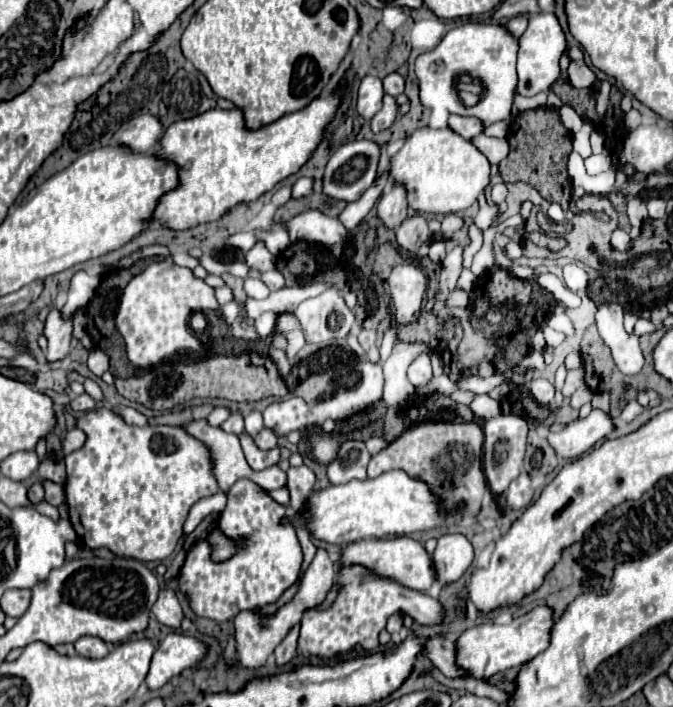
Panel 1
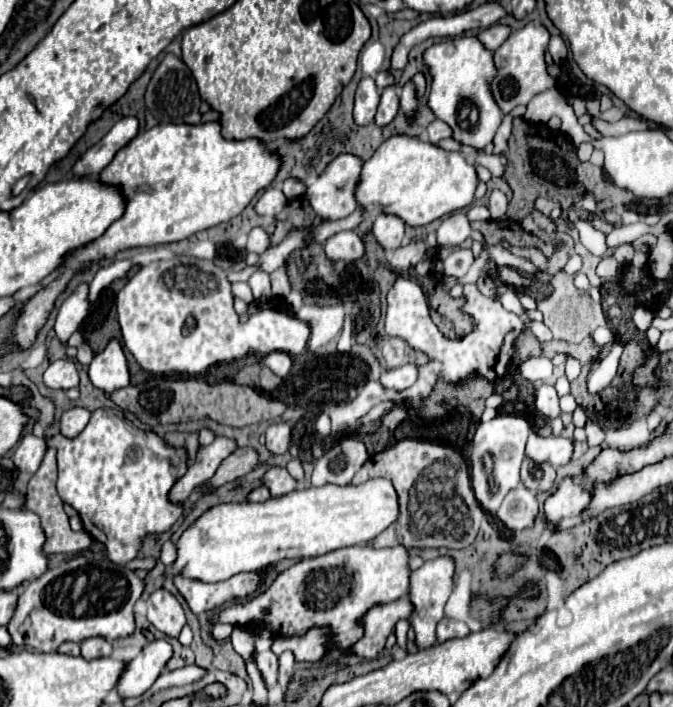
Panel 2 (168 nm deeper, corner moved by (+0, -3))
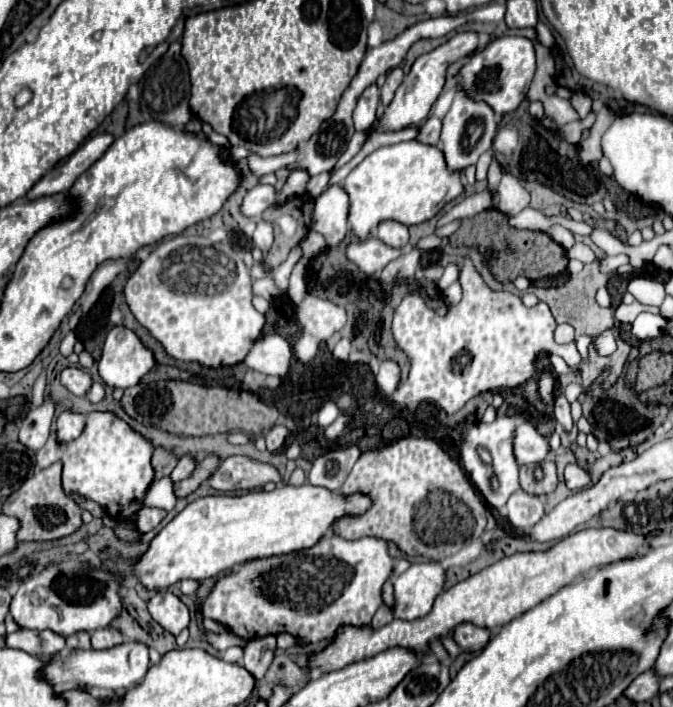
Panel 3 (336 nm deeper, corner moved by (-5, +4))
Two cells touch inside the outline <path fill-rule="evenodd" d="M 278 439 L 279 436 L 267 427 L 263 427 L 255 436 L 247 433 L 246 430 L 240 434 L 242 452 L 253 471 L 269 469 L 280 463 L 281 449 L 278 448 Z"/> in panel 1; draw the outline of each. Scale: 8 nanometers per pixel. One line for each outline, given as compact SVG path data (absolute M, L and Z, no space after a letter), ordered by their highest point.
M263 427L257 435L254 436L254 442L256 442L257 447L262 450L273 449L278 446L279 436L276 435L272 429Z
M246 430L240 434L239 441L246 461L253 471L269 469L280 463L281 449L278 446L273 449L262 450L254 442L254 436L247 433Z

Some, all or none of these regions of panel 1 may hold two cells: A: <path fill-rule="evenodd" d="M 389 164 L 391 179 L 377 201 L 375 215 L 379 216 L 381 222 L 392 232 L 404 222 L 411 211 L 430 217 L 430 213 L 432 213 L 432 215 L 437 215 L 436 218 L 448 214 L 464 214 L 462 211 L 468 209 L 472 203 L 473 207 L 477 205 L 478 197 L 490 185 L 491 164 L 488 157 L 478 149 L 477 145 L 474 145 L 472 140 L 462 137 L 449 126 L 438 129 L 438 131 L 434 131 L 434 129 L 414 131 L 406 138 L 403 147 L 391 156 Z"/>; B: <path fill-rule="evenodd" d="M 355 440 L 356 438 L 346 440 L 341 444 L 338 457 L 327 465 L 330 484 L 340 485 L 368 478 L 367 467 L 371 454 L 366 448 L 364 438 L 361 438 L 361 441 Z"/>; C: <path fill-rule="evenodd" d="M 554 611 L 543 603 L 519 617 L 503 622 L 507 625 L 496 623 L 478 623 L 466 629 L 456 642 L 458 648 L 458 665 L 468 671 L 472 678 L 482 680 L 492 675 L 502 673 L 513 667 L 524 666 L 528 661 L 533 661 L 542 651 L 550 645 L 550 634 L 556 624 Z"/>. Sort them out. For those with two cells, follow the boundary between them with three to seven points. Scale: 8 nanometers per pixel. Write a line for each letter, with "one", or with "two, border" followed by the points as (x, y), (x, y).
A: two, border (391, 179), (400, 182), (405, 187), (407, 204), (410, 211)
B: one
C: one

